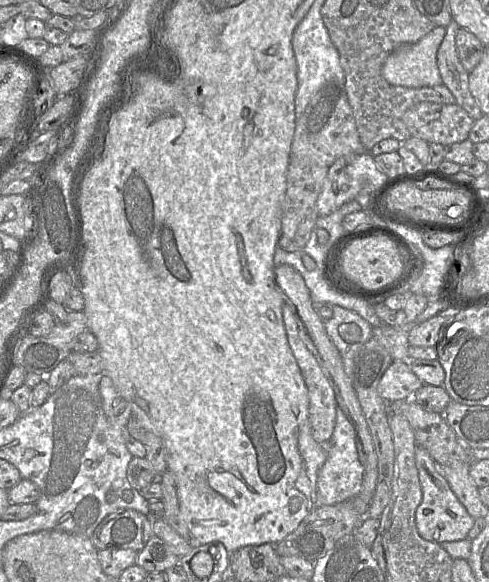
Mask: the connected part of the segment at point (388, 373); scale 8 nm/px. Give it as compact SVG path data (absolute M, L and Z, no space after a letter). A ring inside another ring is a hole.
M393 361L380 379L378 392L387 403L393 403L411 399L422 386L423 382L413 373L407 361Z

